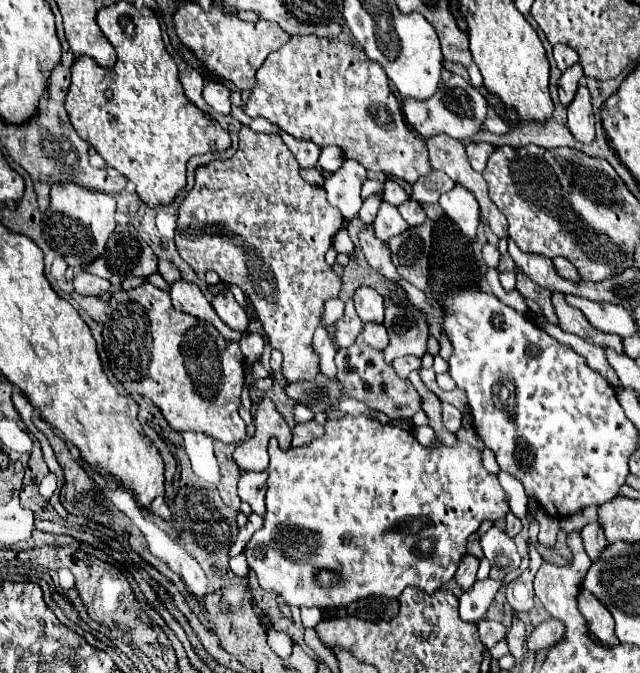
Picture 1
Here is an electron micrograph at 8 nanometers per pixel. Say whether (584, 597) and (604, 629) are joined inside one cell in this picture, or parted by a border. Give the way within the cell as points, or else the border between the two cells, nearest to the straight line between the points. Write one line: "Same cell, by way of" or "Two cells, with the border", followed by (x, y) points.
Same cell, by way of (597, 610)

